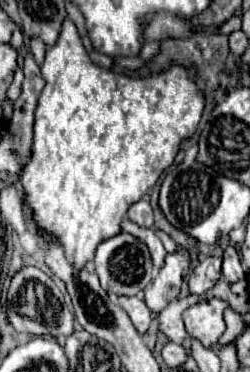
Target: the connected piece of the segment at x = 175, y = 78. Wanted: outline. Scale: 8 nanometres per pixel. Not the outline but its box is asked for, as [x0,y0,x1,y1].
[21,19,205,269]

